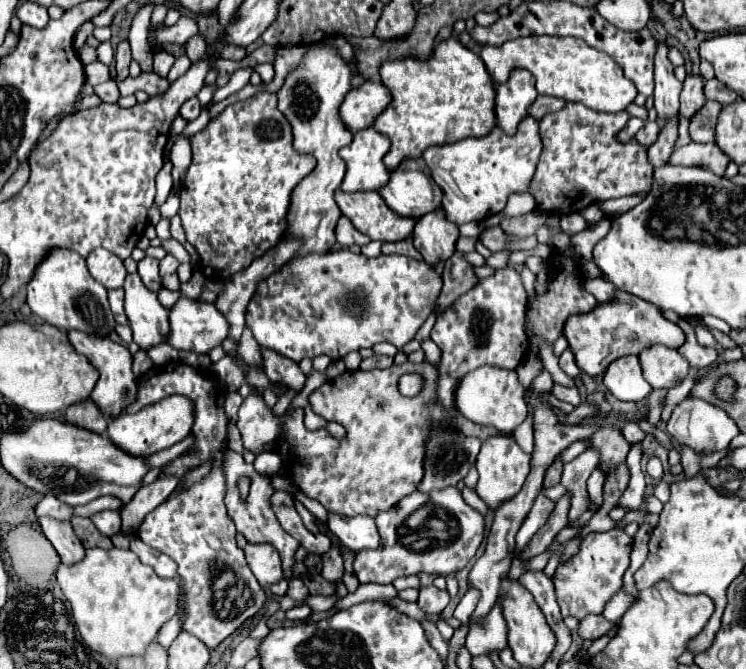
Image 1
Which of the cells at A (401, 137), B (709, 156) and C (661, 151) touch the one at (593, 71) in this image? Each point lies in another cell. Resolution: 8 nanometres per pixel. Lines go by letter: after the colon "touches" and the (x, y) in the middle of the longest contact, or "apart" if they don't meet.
A: touches (486, 69)
B: apart
C: apart

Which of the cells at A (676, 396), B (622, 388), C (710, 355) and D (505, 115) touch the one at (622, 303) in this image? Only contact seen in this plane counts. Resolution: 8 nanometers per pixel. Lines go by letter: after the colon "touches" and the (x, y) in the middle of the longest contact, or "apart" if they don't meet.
A: apart
B: touches (617, 359)
C: touches (683, 334)
D: apart

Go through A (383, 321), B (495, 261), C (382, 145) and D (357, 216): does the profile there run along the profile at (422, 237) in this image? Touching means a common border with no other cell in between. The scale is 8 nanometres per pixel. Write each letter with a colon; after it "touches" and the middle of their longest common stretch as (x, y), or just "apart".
A: touches (427, 263)
B: apart
C: apart
D: touches (412, 228)

